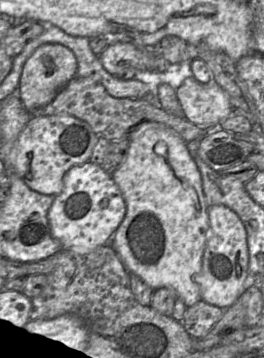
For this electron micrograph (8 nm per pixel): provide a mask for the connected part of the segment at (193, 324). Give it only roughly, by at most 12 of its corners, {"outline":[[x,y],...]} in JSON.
{"outline":[[200,300],[182,320],[193,339],[206,335],[224,309]]}

